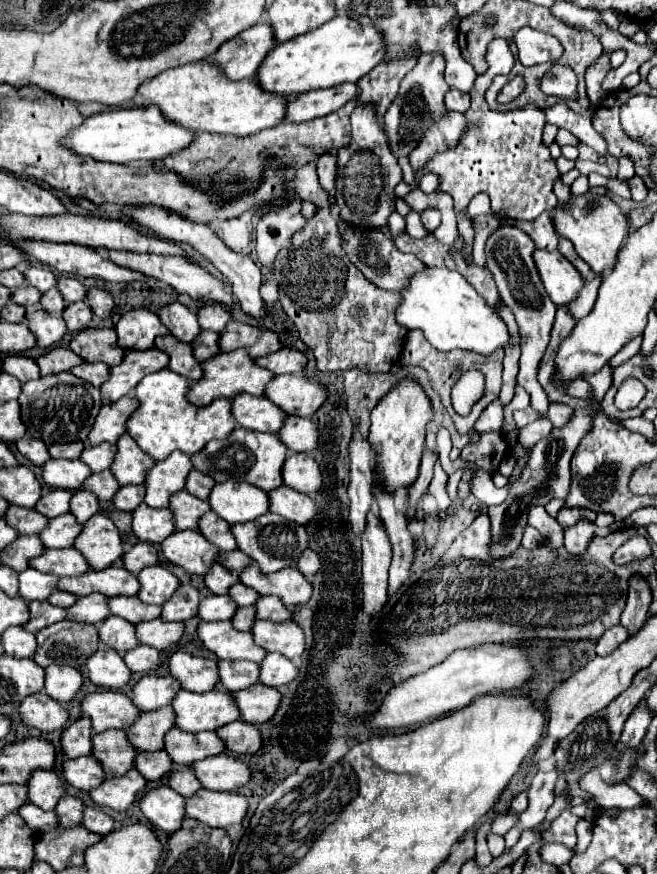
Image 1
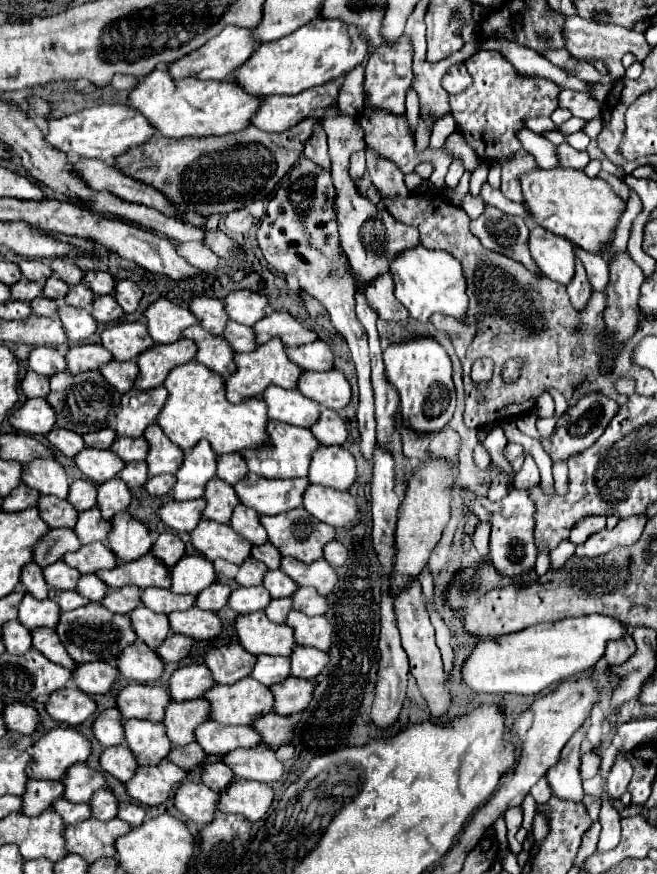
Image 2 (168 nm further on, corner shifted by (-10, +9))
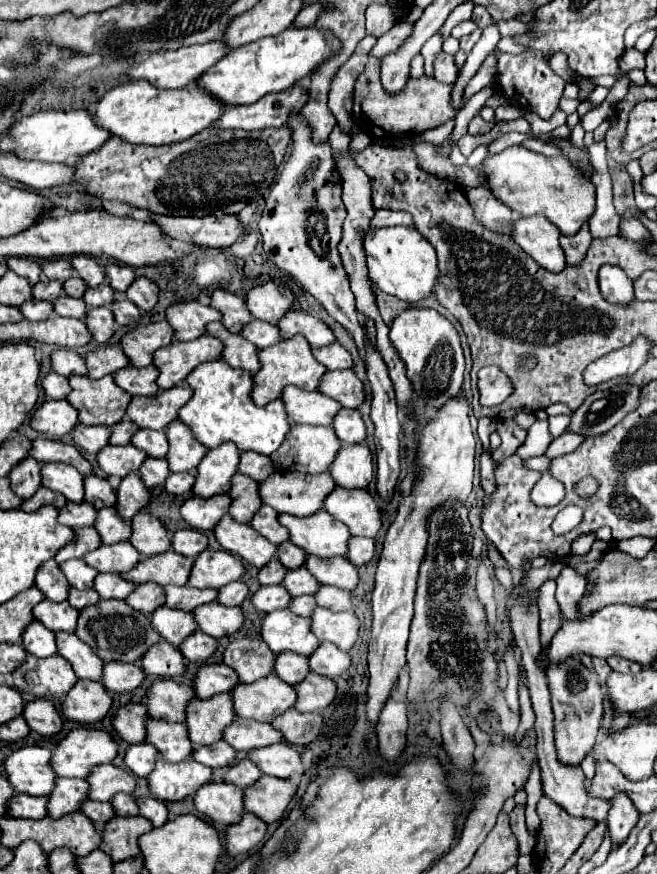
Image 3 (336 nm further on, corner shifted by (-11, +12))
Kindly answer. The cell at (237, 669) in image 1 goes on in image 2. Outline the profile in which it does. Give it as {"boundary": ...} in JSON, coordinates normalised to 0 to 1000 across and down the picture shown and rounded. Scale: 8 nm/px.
{"boundary":[[[393,751],[393,757],[384,767],[384,776],[414,785],[432,780],[441,773],[441,753],[432,751]]]}

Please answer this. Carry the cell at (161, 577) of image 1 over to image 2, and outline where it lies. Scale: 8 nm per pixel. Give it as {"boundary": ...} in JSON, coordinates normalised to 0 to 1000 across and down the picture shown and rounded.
{"boundary":[[[280,636],[259,654],[262,677],[268,680],[301,680],[314,670],[329,666],[326,645],[307,636]]]}

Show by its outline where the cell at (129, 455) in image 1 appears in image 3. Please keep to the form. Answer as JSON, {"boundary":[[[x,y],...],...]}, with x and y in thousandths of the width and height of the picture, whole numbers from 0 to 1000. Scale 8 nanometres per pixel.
{"boundary":[[[272,482],[257,484],[251,498],[257,505],[257,516],[251,521],[257,539],[294,541],[303,532],[303,525],[309,525],[309,521],[315,518],[315,511],[291,502],[291,493],[285,493],[285,489],[279,489],[279,484]]]}

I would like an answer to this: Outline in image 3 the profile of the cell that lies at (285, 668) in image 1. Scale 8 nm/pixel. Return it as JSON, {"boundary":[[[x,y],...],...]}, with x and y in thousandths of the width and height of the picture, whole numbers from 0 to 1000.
{"boundary":[[[489,736],[473,749],[470,749],[470,765],[476,770],[486,772],[498,772],[498,775],[513,775],[522,768],[528,768],[531,763],[531,747],[516,745],[510,738],[504,736]]]}

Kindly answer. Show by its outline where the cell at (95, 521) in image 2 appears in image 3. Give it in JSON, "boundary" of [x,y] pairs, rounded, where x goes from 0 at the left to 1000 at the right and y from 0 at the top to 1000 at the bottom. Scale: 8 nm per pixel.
{"boundary":[[[157,580],[148,585],[148,596],[142,601],[154,614],[154,621],[181,621],[199,614],[199,598],[181,594],[172,580]]]}

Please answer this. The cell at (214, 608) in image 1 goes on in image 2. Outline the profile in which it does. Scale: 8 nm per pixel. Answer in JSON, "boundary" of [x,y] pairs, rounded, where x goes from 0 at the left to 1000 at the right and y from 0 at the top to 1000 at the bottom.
{"boundary":[[[387,670],[387,673],[359,673],[350,680],[350,693],[362,698],[362,703],[377,703],[377,700],[393,700],[402,698],[411,691],[411,677],[402,670]]]}

